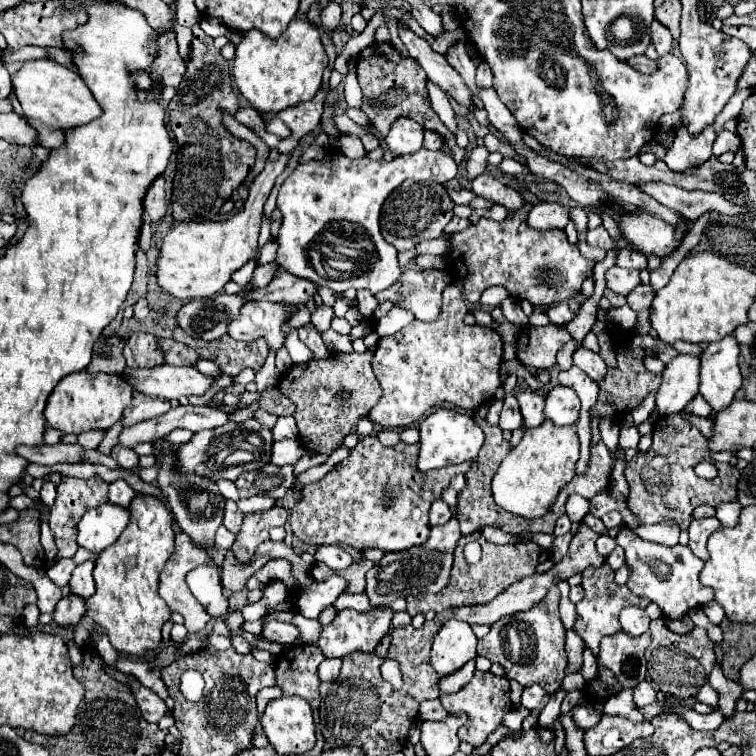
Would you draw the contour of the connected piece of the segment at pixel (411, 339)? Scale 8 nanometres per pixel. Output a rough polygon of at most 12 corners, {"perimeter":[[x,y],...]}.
{"perimeter":[[457,286],[435,322],[379,338],[369,418],[405,428],[475,412],[501,388],[501,336],[465,326]]}

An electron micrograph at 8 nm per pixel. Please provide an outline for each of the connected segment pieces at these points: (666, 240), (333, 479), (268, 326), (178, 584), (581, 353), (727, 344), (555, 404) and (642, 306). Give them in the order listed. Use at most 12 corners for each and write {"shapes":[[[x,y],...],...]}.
{"shapes":[[[647,212],[621,216],[625,240],[661,258],[681,244],[685,226],[669,226]],[[365,436],[303,488],[311,546],[407,550],[471,462],[417,472],[417,444]],[[245,304],[229,326],[233,340],[259,336],[283,346],[283,304]],[[175,534],[175,552],[159,576],[159,596],[179,612],[189,634],[209,612],[195,600],[185,574],[209,556]],[[579,348],[573,364],[591,380],[599,382],[607,366],[599,354]],[[733,336],[701,354],[699,394],[713,412],[739,388],[739,344]],[[555,386],[545,398],[545,416],[555,426],[575,424],[579,396]],[[639,284],[627,294],[637,312],[637,334],[649,334],[649,306],[655,292]]]}

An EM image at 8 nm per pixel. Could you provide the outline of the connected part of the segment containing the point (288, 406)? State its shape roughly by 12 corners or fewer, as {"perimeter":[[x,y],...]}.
{"perimeter":[[279,388],[263,390],[259,408],[289,416],[295,412]]}

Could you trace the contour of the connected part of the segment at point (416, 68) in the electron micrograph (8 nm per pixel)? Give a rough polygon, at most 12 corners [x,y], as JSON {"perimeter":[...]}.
{"perimeter":[[391,44],[357,58],[361,110],[387,136],[397,116],[465,150],[427,104],[425,70]]}

